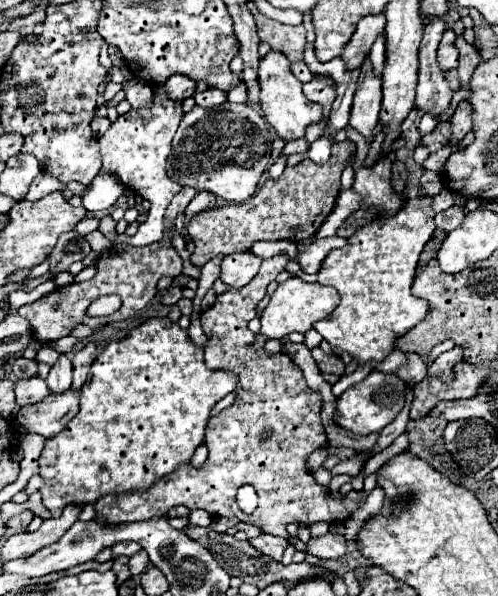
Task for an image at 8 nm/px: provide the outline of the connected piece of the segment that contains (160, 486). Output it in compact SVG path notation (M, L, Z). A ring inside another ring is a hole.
M281 254L263 260L259 274L247 286L243 286L243 288L227 288L223 294L217 296L215 304L201 314L201 326L203 326L203 332L207 336L205 344L235 344L235 348L241 348L239 350L241 352L239 354L239 364L235 364L235 370L239 374L237 398L229 408L221 410L221 414L217 414L217 416L213 416L209 420L207 438L205 438L205 442L209 446L209 456L207 456L205 464L201 468L194 468L190 463L183 463L171 474L159 478L151 488L147 488L143 492L125 492L125 494L101 496L95 502L95 508L97 508L97 514L99 514L97 522L103 522L103 524L139 522L139 520L149 520L153 516L167 516L167 512L173 506L187 506L189 510L203 508L211 516L221 516L221 518L233 518L235 516L235 518L239 518L243 522L255 524L263 532L287 538L289 532L287 532L285 526L289 522L293 522L297 526L301 526L301 524L309 526L313 522L339 522L339 520L349 518L365 502L367 494L365 492L357 492L357 490L347 492L343 500L335 500L333 494L329 494L325 486L317 484L315 478L307 470L309 454L315 452L317 448L325 446L325 442L327 442L323 424L319 420L319 412L321 412L321 404L323 404L321 394L313 392L307 386L301 368L297 364L293 364L293 360L287 354L283 354L283 352L267 354L263 348L261 350L253 350L253 340L255 338L253 338L253 332L247 328L247 324L249 324L251 318L257 316L255 306L265 298L269 282L273 282L275 276L285 270L287 262L289 262L289 258L281 256ZM267 426L273 428L273 436L267 438L267 440L261 440L261 432ZM243 484L251 484L255 488L257 496L259 496L259 506L251 516L243 514L241 508L237 506L237 502L235 502L237 488L243 486Z

